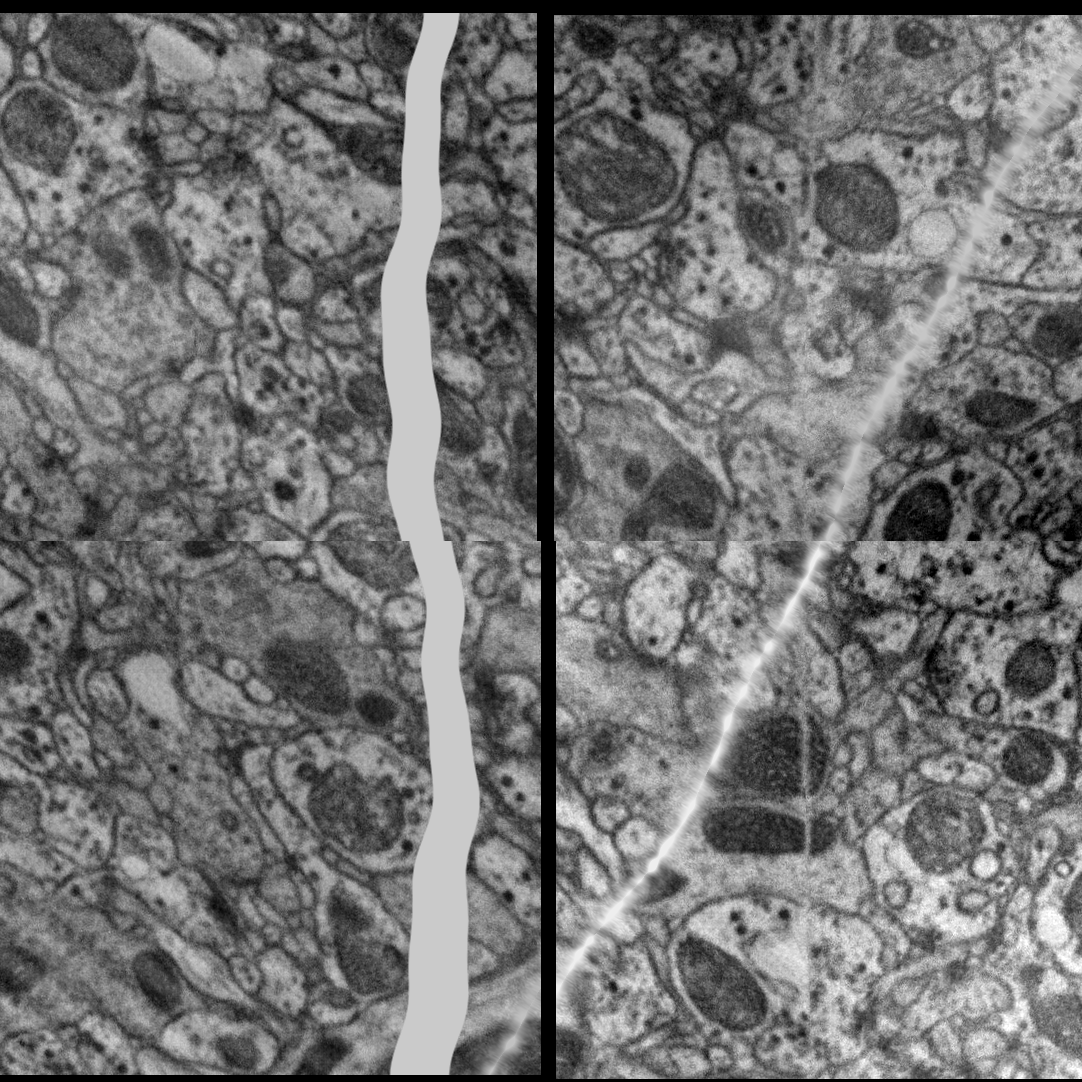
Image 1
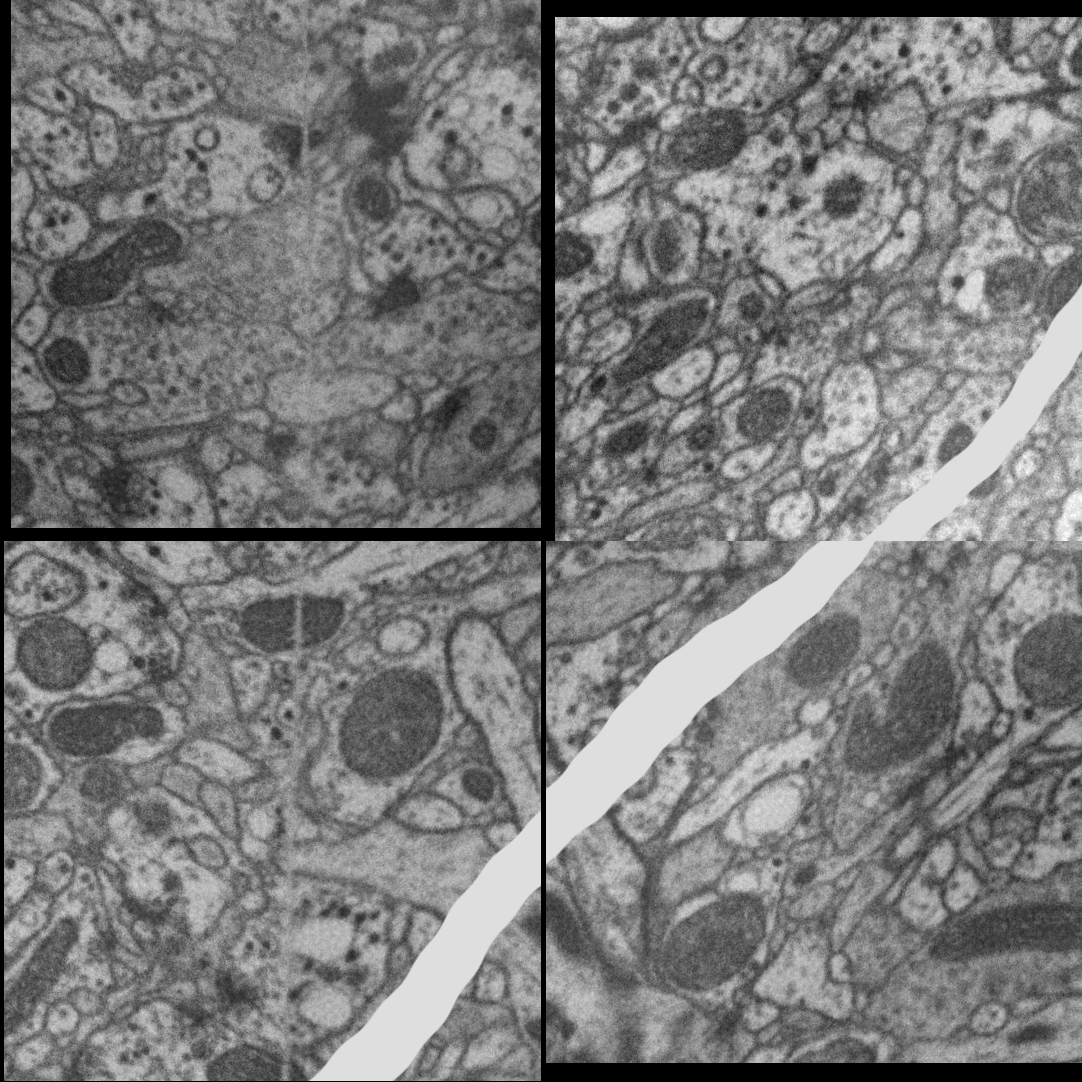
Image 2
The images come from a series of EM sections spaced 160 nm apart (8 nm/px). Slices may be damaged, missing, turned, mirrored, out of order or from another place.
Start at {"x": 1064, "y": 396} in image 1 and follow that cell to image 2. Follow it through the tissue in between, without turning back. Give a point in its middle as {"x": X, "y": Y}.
{"x": 33, "y": 322}

